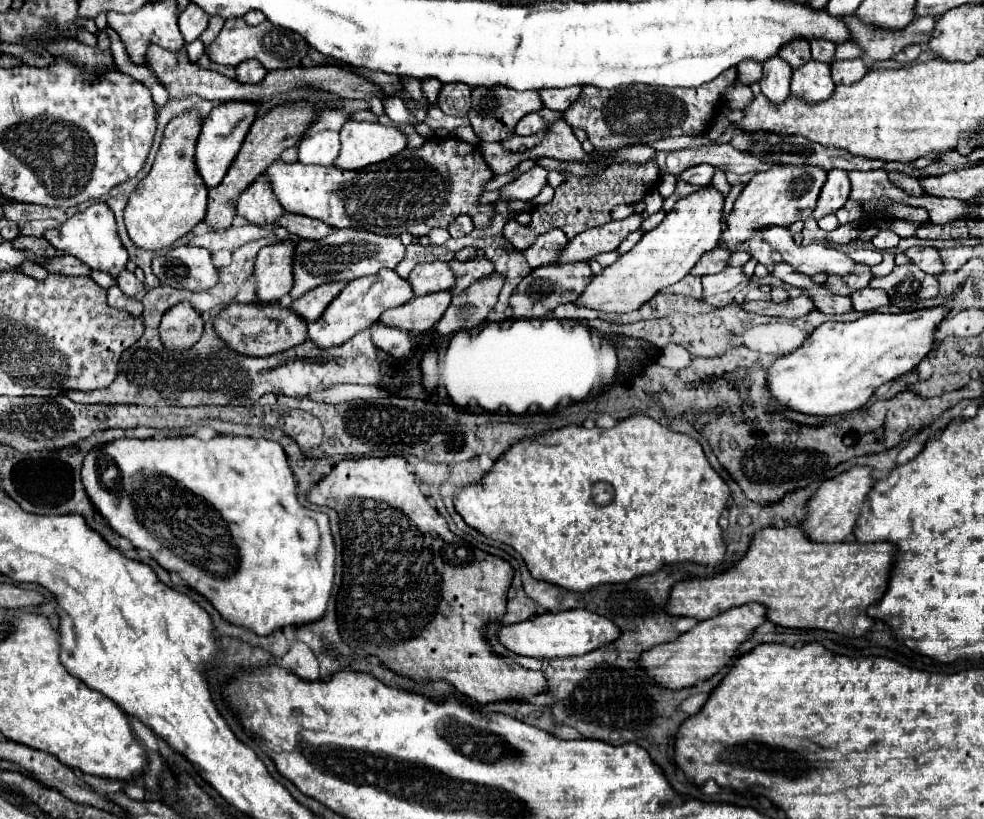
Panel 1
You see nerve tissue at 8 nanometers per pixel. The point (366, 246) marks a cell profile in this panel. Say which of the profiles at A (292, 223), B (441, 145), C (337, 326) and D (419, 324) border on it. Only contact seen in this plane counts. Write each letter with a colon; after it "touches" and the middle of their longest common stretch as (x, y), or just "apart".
A: touches (316, 239)
B: touches (365, 230)
C: touches (371, 274)
D: apart

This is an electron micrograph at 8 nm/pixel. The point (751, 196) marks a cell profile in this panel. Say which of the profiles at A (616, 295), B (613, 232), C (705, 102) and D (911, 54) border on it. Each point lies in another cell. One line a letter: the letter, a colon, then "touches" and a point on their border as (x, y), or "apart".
A: touches (719, 236)
B: apart
C: apart
D: apart

